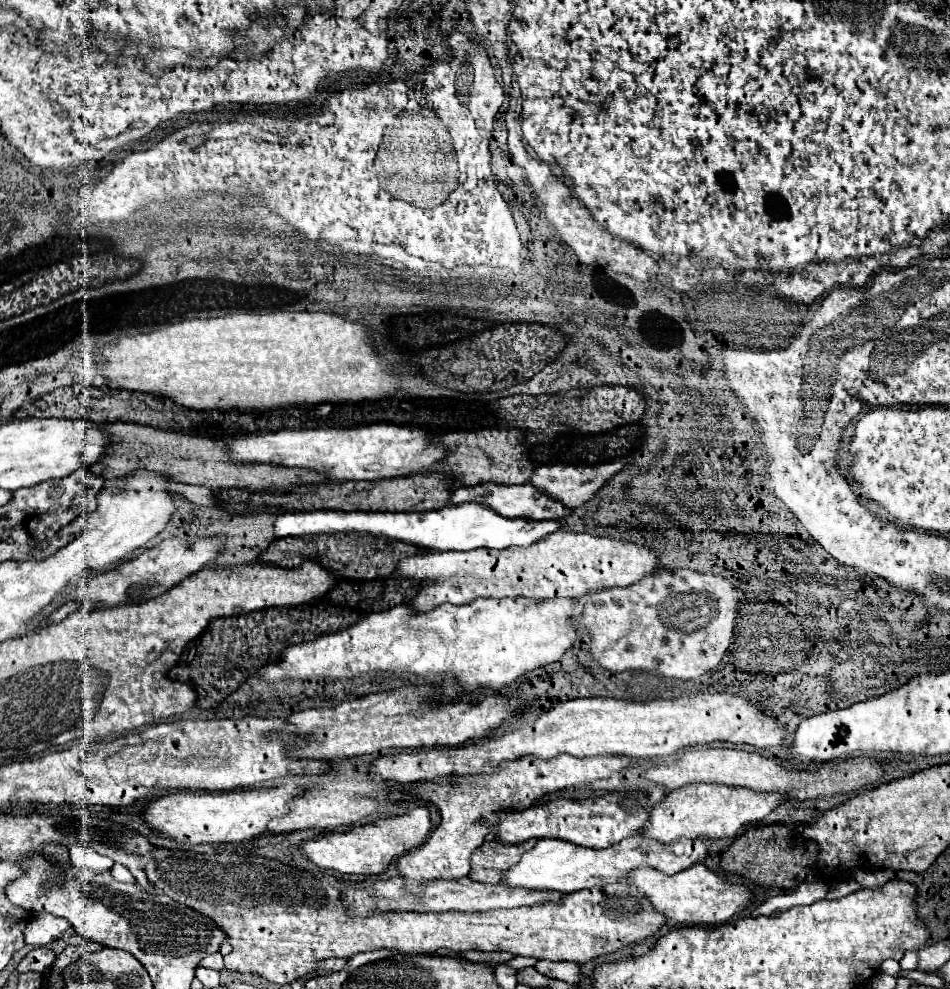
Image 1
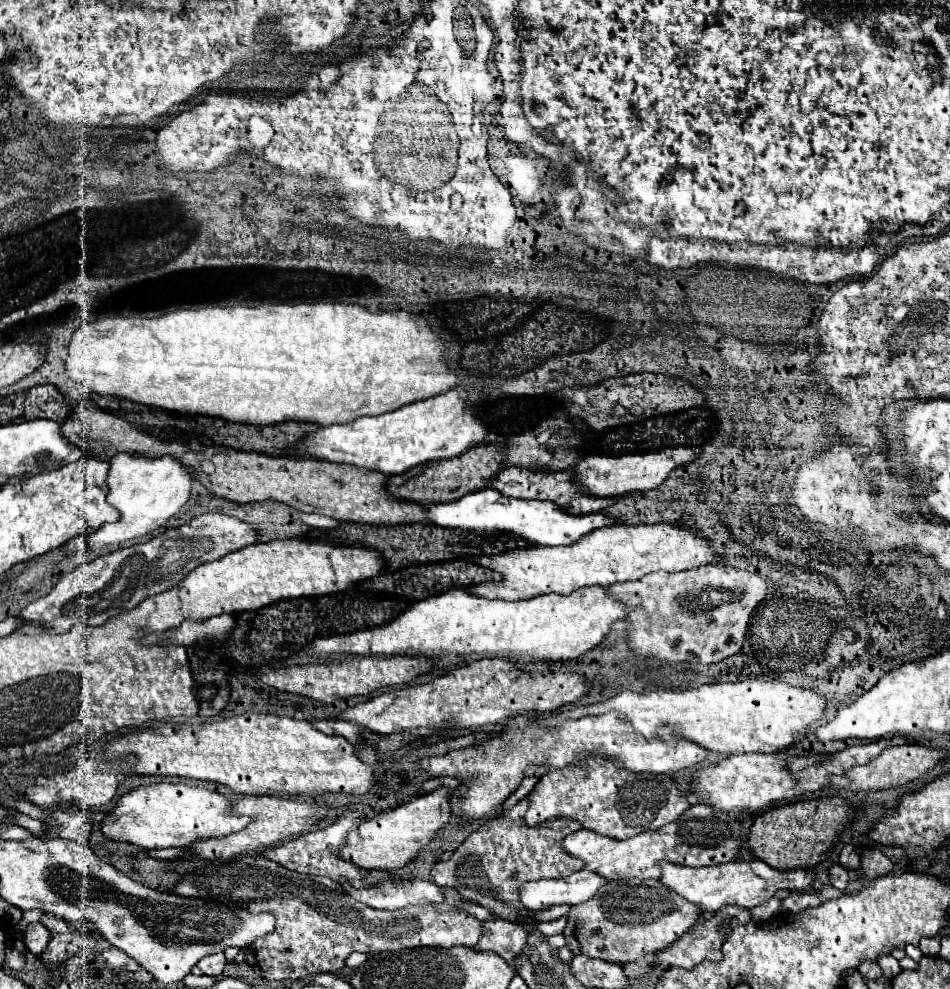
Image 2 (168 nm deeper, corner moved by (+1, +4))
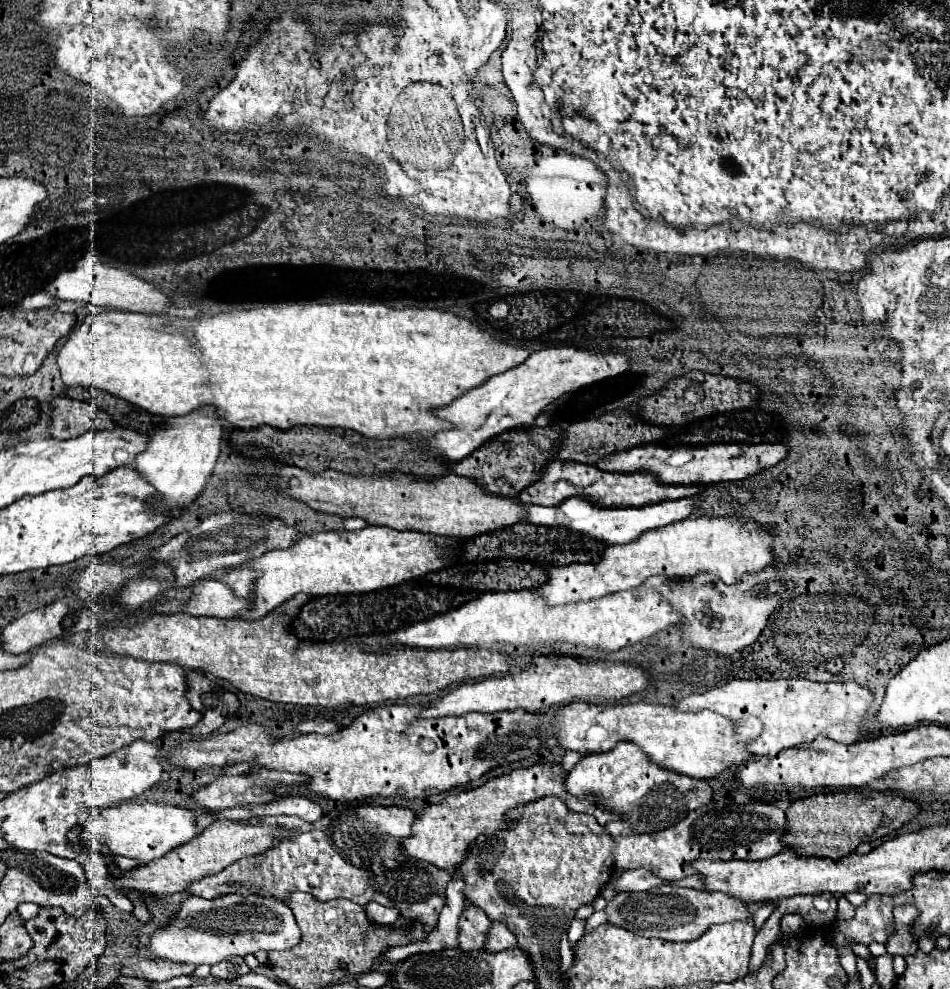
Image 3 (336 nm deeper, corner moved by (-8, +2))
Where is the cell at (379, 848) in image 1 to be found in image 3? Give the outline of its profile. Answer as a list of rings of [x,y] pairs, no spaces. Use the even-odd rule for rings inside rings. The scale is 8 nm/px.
[[[534,764],[530,768],[516,768],[510,774],[490,778],[480,788],[448,796],[444,802],[432,804],[420,812],[420,818],[412,826],[412,838],[406,838],[402,842],[402,852],[410,858],[430,862],[438,868],[454,868],[458,866],[458,862],[464,860],[468,846],[480,834],[494,834],[496,830],[514,826],[514,820],[508,818],[510,810],[518,808],[520,804],[528,804],[548,796],[560,798],[572,812],[594,816],[600,826],[606,826],[612,820],[622,820],[622,814],[610,814],[610,810],[602,810],[600,806],[594,806],[594,802],[586,802],[586,798],[574,798],[572,794],[566,794],[564,780],[566,772],[560,764]]]

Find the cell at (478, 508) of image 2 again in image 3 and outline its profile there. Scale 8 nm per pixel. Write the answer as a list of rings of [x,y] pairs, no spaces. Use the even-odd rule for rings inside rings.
[[[568,498],[560,506],[524,506],[526,510],[526,522],[540,524],[540,526],[564,526],[568,530],[586,534],[596,540],[604,540],[606,544],[626,544],[634,542],[634,538],[640,538],[646,530],[656,530],[680,520],[690,518],[696,512],[696,498],[682,498],[682,500],[664,500],[656,504],[646,506],[628,506],[628,508],[602,508],[594,506],[594,502],[586,498]]]

